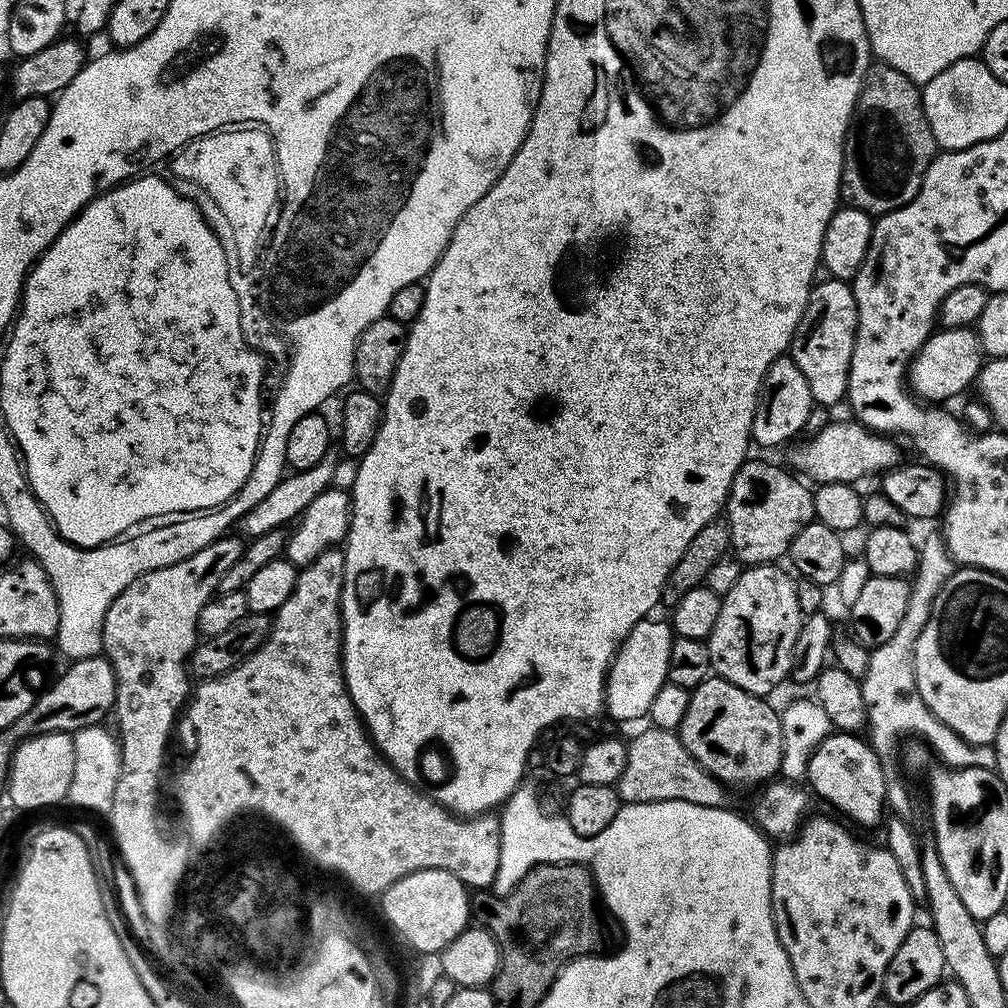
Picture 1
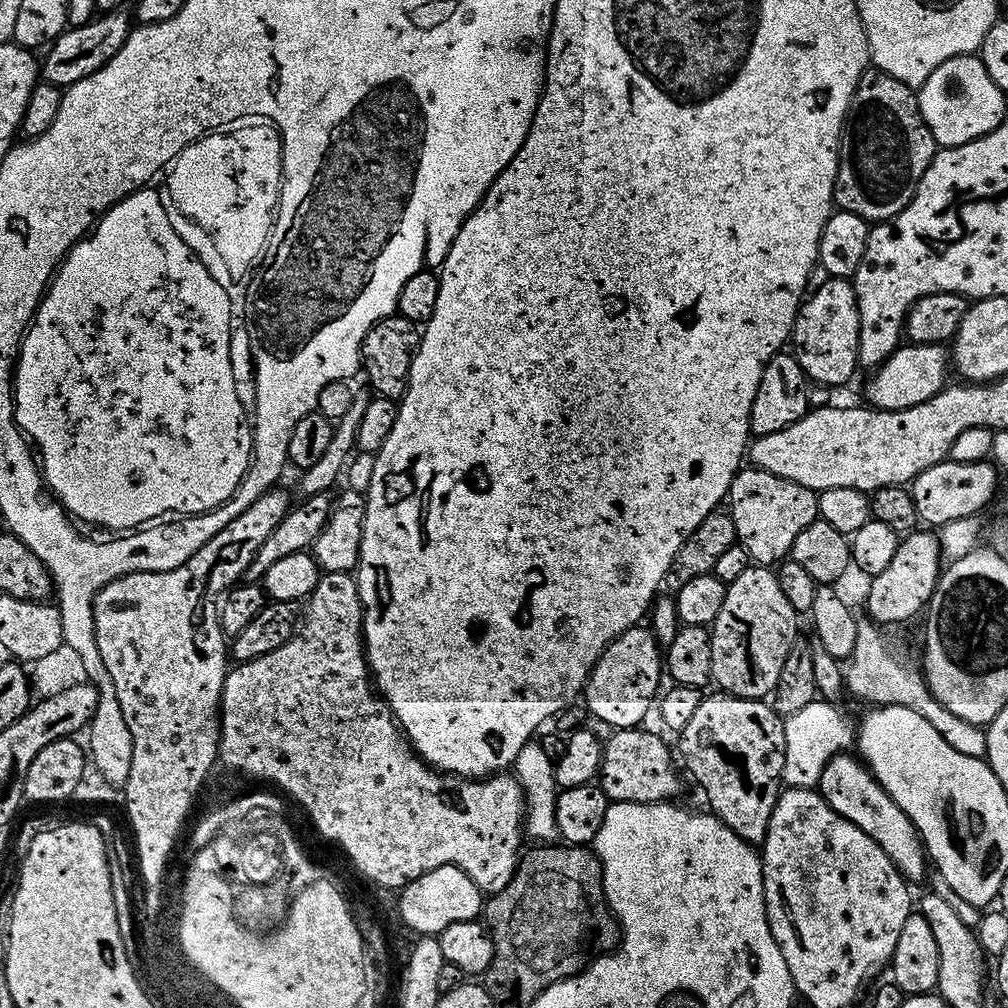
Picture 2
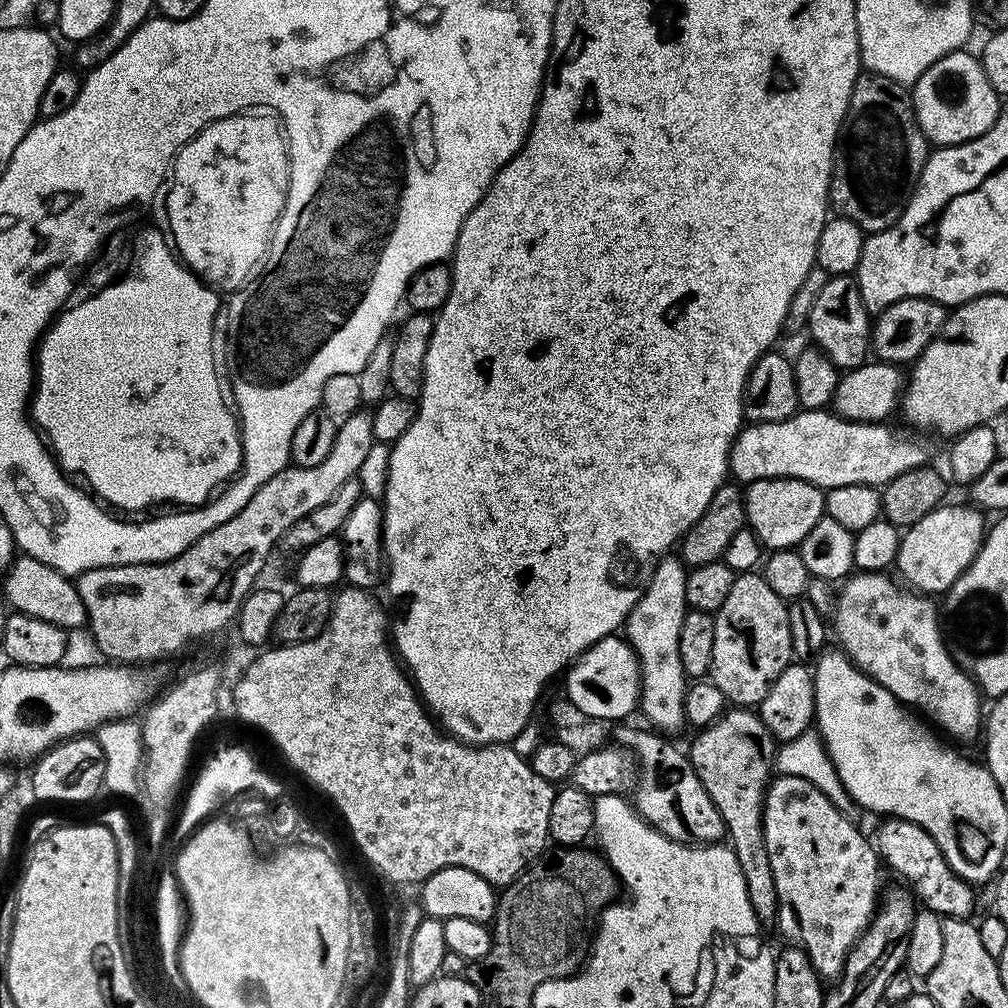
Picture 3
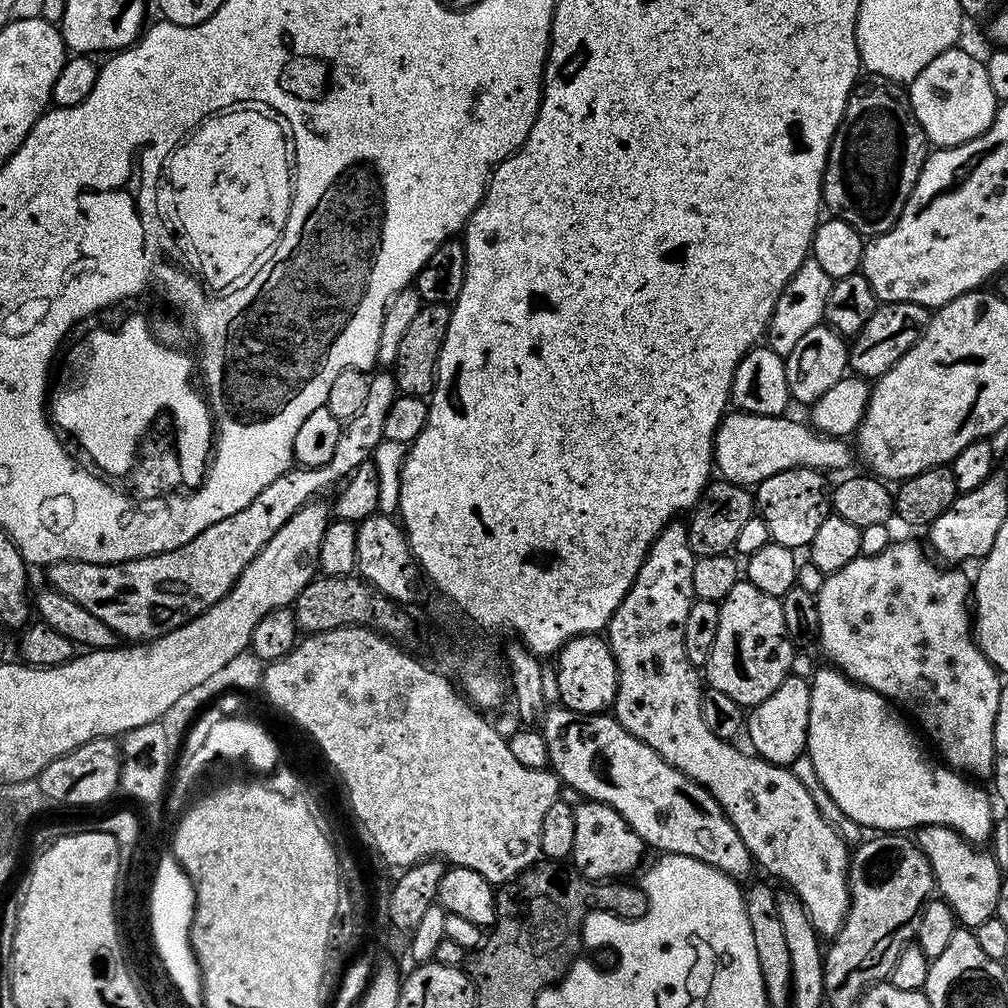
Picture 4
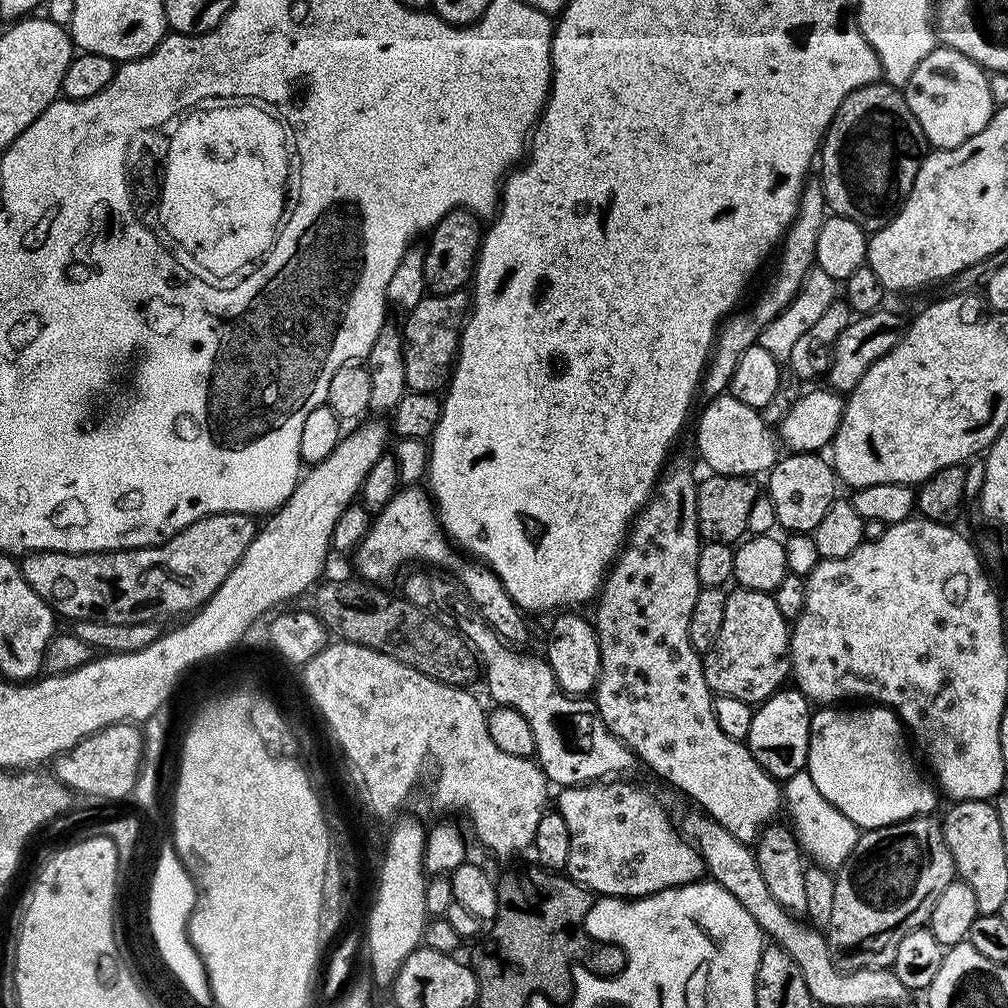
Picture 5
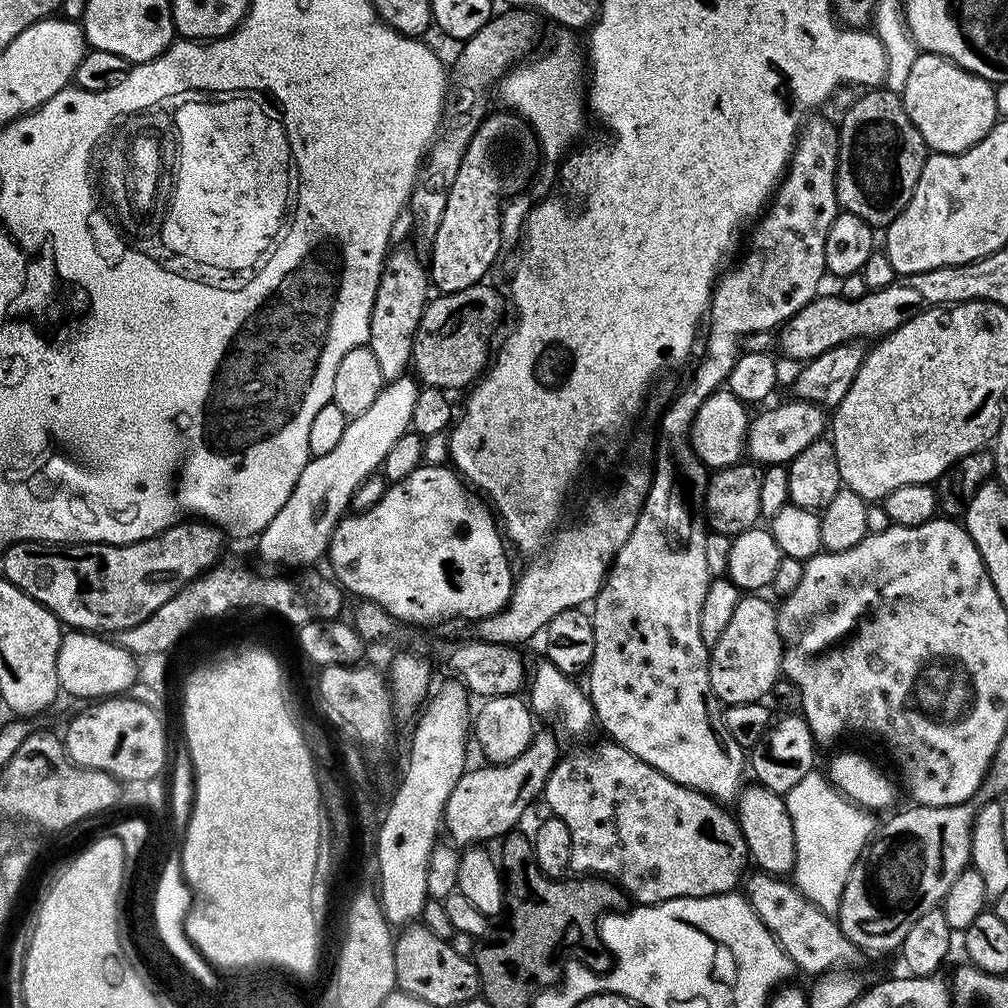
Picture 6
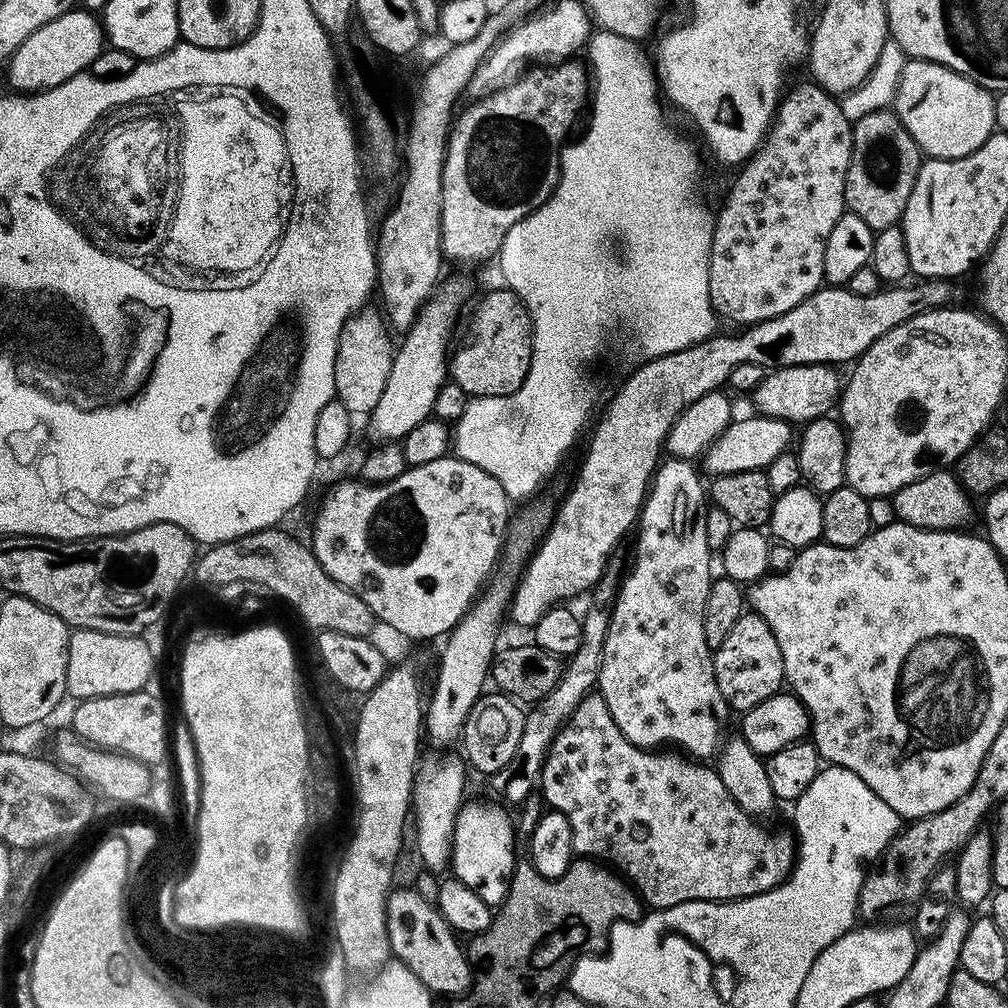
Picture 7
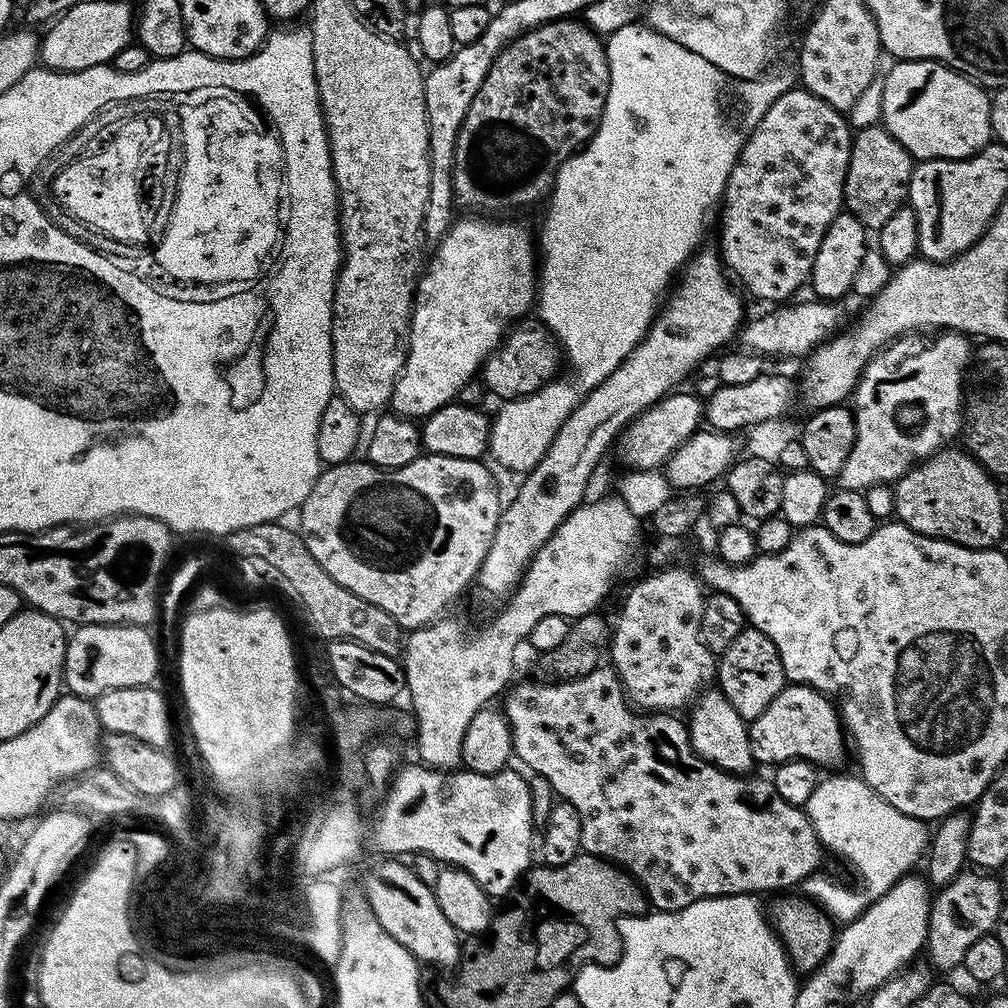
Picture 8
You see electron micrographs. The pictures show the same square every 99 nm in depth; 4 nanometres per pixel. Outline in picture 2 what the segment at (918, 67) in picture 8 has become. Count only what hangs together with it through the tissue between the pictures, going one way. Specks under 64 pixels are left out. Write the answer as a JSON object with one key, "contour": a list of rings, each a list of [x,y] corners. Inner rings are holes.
{"contour":[[[979,55],[955,56],[938,66],[918,90],[920,113],[937,145],[953,148],[986,135],[1006,114],[1006,94],[994,86]]]}

